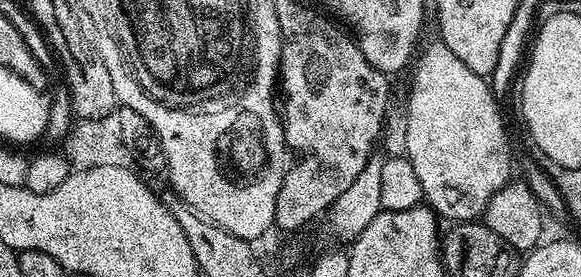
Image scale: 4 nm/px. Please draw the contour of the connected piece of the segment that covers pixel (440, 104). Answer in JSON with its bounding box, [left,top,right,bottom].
[404,43,512,222]

